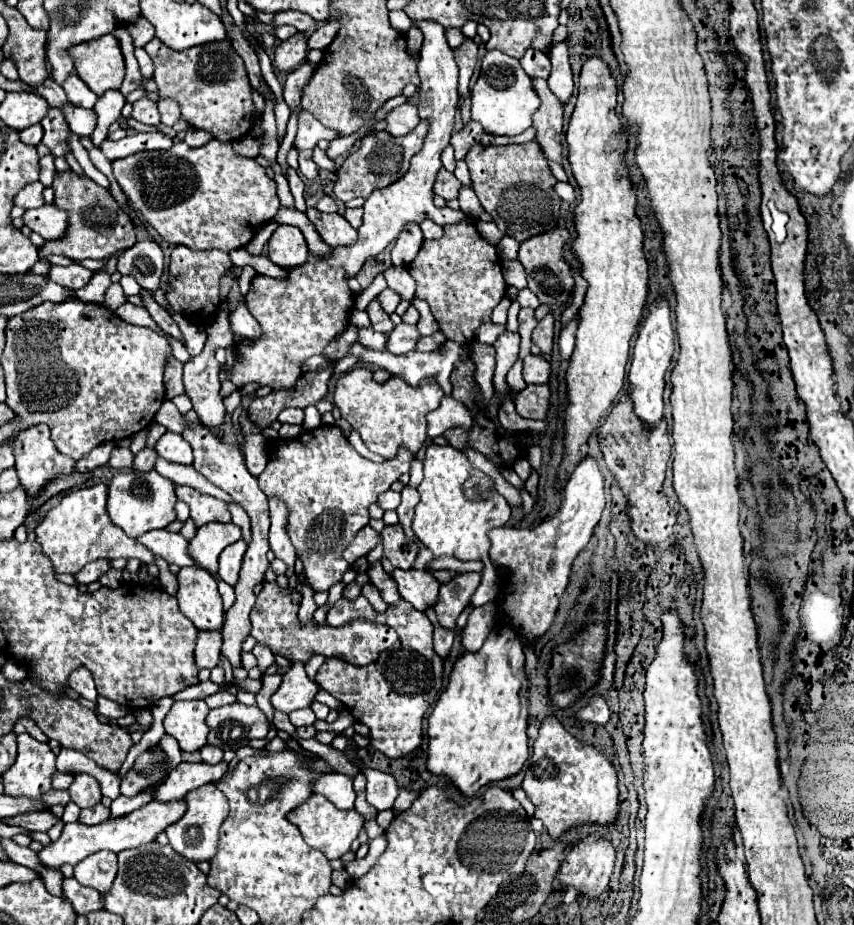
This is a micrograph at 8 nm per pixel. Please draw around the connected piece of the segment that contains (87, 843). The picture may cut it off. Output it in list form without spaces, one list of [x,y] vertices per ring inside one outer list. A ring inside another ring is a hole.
[[[151,800],[149,804],[141,806],[139,810],[131,812],[129,816],[123,816],[121,820],[107,820],[103,824],[97,826],[85,826],[81,822],[71,822],[65,824],[65,830],[61,834],[61,838],[57,842],[51,842],[49,846],[45,846],[39,852],[39,860],[43,864],[49,864],[49,868],[59,868],[61,864],[69,862],[69,864],[77,864],[83,858],[87,858],[93,852],[99,850],[111,850],[111,852],[121,852],[127,848],[139,848],[143,844],[153,842],[161,832],[165,832],[165,828],[173,822],[177,822],[181,816],[185,816],[187,812],[187,804],[185,800],[171,800],[171,802],[159,802],[159,800]]]

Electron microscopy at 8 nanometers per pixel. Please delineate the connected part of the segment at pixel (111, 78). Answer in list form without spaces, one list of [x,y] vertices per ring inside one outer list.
[[[113,34],[73,46],[71,56],[75,58],[77,76],[97,96],[103,96],[107,90],[119,90],[125,78],[125,60]]]

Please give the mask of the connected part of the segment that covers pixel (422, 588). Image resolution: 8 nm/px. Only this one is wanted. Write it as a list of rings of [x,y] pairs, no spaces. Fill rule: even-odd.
[[[397,570],[395,580],[399,584],[399,594],[413,604],[415,610],[427,612],[439,602],[439,582],[425,570]]]

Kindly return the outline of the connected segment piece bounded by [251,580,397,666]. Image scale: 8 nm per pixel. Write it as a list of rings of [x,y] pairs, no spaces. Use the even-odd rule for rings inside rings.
[[[263,580],[263,590],[257,596],[257,602],[251,610],[251,636],[257,638],[259,644],[271,648],[273,654],[279,654],[291,662],[307,664],[311,656],[321,654],[325,658],[341,658],[353,666],[367,666],[379,658],[379,654],[391,648],[397,640],[397,634],[387,624],[371,622],[371,620],[349,620],[343,626],[335,628],[327,622],[317,624],[313,618],[301,622],[297,618],[299,602],[291,600],[289,588],[279,588],[277,582]],[[349,626],[349,628],[347,628]]]

